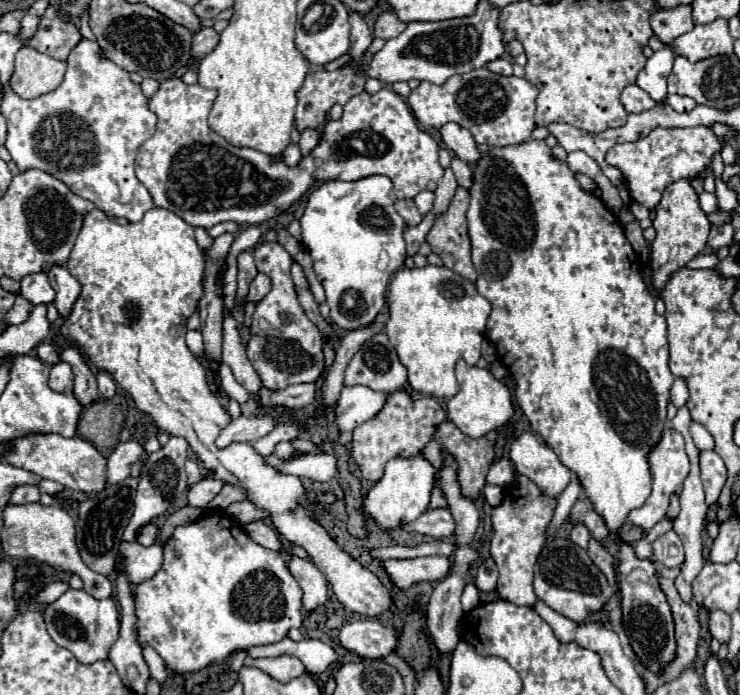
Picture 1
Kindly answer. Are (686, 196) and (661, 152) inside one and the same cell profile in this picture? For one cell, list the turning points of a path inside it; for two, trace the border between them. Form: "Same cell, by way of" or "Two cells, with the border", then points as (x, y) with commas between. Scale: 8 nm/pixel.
Two cells, with the border (657, 208), (658, 203), (660, 203), (661, 201), (664, 189), (668, 185), (671, 185), (672, 183), (679, 181), (680, 179), (690, 180)

